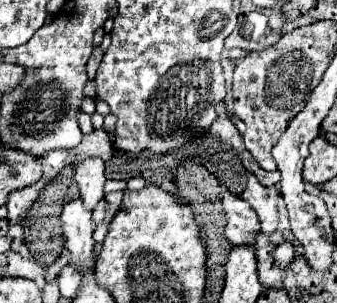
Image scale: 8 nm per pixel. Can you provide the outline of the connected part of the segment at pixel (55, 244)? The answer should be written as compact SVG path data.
M68 165L64 167L48 185L46 189L40 193L40 197L34 201L34 205L30 207L28 215L22 219L22 229L24 229L24 243L28 245L32 257L40 263L40 265L52 265L62 249L64 249L64 241L62 241L62 225L60 225L60 213L62 213L62 205L78 199L80 191L78 185L74 181L74 167Z

